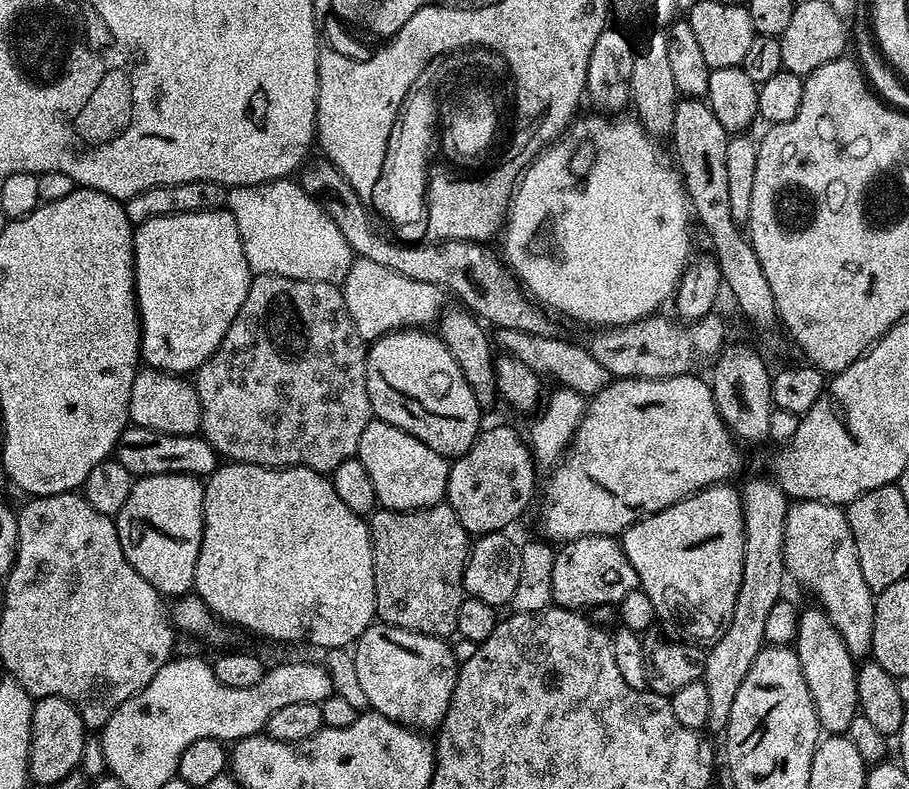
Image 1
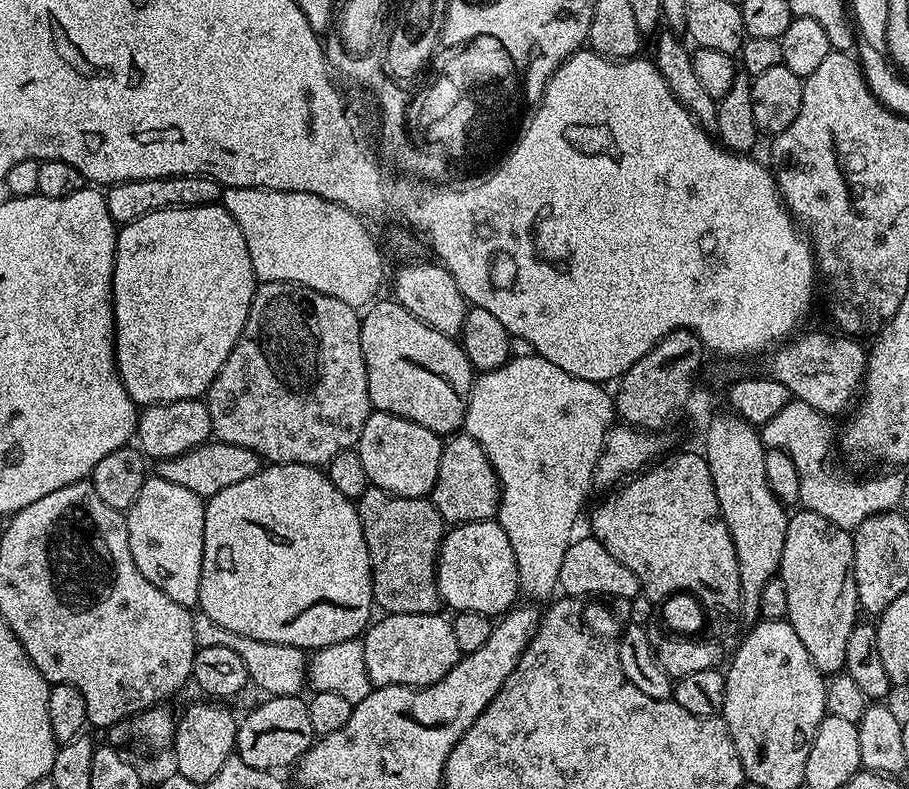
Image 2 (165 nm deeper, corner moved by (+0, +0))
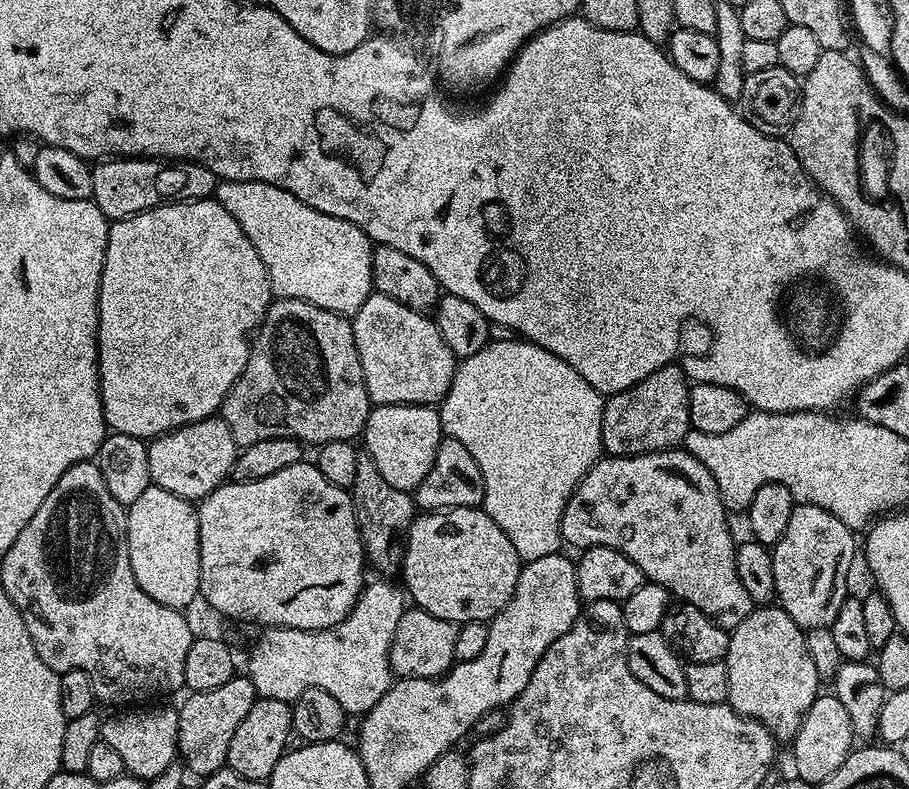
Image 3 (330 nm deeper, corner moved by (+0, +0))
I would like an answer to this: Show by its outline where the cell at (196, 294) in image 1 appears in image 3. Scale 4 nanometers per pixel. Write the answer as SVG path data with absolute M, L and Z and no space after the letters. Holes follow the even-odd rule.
M215 198L207 200L189 200L178 204L163 204L157 208L151 208L145 212L134 214L125 220L114 220L108 225L108 241L106 242L106 258L102 266L102 282L100 283L100 293L98 294L98 358L100 359L100 397L102 398L102 410L104 411L104 423L112 432L121 432L122 434L130 434L134 438L145 442L151 441L157 436L161 436L163 432L169 432L175 428L181 428L187 424L193 424L199 420L205 420L208 416L217 415L220 407L224 404L226 394L234 386L234 382L242 374L242 370L248 361L248 350L250 347L250 337L260 326L260 320L266 314L269 304L274 299L274 293L270 286L270 278L266 274L266 266L262 266L262 258L258 258L258 250L254 250L250 238L246 238L246 234L242 230L242 226L238 226L238 222L234 222L234 218L226 209L223 208Z

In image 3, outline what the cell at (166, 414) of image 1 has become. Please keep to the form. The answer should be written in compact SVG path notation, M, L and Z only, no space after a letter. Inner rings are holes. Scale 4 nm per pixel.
M208 416L205 420L163 432L148 444L150 478L157 488L170 490L170 494L178 494L178 498L199 502L232 476L237 455L234 434L230 434L230 426L226 426L223 416Z

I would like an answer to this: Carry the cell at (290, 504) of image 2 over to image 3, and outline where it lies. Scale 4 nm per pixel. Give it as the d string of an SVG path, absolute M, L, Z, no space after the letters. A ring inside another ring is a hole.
M301 462L266 478L225 482L199 501L200 596L216 612L264 628L317 632L338 626L366 587L366 553L347 488L326 482L315 463Z

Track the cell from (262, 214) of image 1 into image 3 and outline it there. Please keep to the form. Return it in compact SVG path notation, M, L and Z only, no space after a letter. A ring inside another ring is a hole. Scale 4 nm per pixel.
M220 180L216 185L214 198L231 214L234 222L242 226L254 250L258 250L258 258L262 258L262 266L266 266L270 286L277 297L298 298L302 302L322 306L322 310L351 317L360 309L362 302L366 302L366 298L372 295L374 245L361 228L354 226L354 222L346 222L342 218L322 214L306 206L306 202L294 198L294 194L257 180Z

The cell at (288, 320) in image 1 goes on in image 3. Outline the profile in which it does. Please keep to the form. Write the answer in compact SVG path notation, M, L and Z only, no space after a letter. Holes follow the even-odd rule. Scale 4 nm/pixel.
M276 298L251 337L246 366L226 394L219 415L230 426L237 449L242 449L254 446L254 442L266 442L266 438L290 438L305 446L355 441L363 433L369 411L370 401L351 319L298 298Z

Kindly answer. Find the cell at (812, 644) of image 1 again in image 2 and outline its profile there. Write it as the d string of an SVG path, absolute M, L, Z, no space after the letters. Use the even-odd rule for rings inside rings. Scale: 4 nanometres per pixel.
M807 510L796 511L788 518L786 546L782 546L782 562L778 573L782 582L786 582L786 619L794 626L794 634L798 634L802 646L806 646L806 654L810 654L816 669L822 674L835 674L844 667L846 638L850 638L850 630L854 630L858 622L852 532L847 528L834 526L834 522L826 522L822 514L814 514Z

